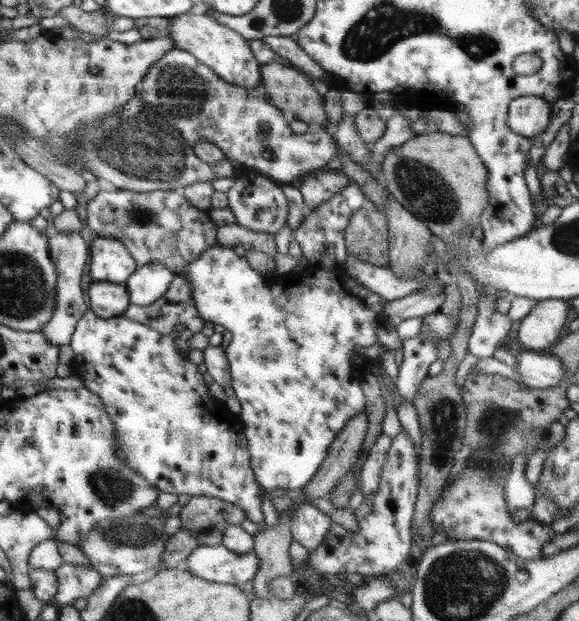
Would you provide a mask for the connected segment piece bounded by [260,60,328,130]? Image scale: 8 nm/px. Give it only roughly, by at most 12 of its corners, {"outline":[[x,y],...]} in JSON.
{"outline":[[279,60],[261,65],[268,102],[328,129],[324,98]]}

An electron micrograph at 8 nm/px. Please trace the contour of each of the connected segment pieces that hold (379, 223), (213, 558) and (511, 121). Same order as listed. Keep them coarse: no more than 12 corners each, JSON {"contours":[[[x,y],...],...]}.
{"contours":[[[368,205],[352,213],[347,252],[389,266],[387,216]],[[222,544],[199,546],[186,570],[208,581],[241,585],[260,559]],[[520,96],[509,104],[507,125],[533,139],[548,128],[551,103]]]}

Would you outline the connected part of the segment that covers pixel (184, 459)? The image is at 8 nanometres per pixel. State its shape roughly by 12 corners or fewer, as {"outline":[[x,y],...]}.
{"outline":[[89,310],[71,374],[115,455],[267,530],[238,418],[173,335]]}

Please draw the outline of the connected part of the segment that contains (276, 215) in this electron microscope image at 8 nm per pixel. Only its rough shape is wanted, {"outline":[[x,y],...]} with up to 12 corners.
{"outline":[[238,176],[227,190],[235,224],[276,236],[287,224],[283,186]]}

